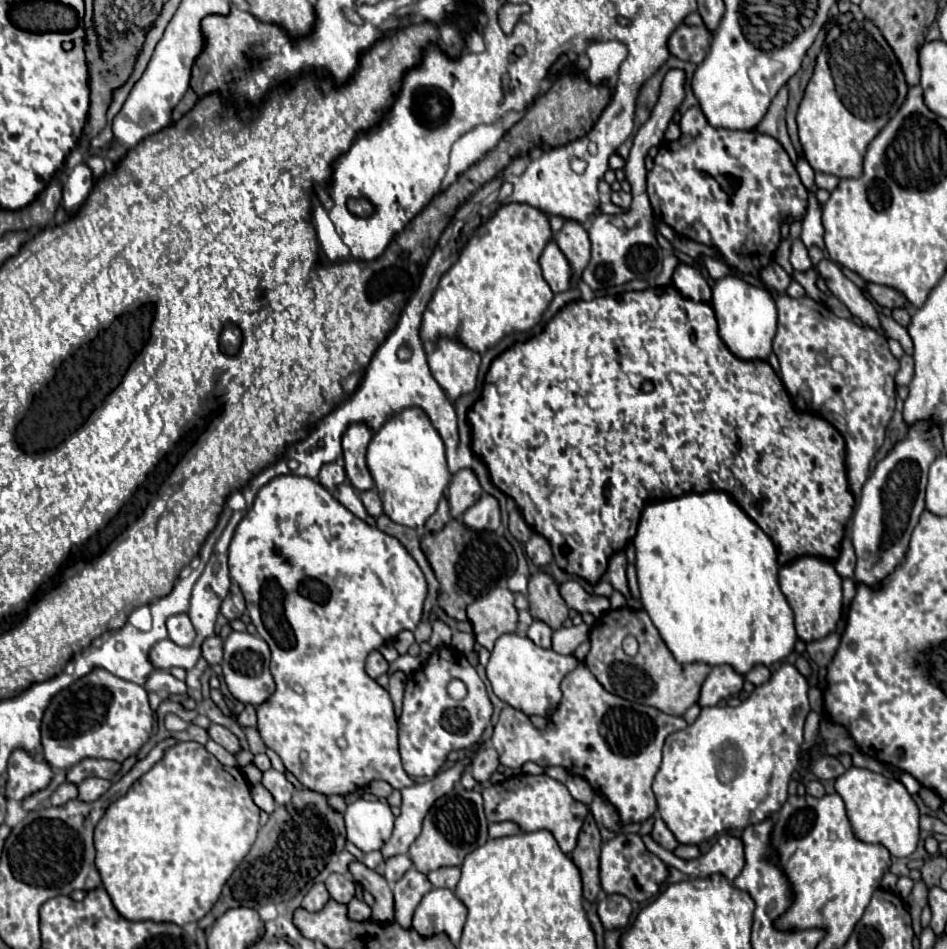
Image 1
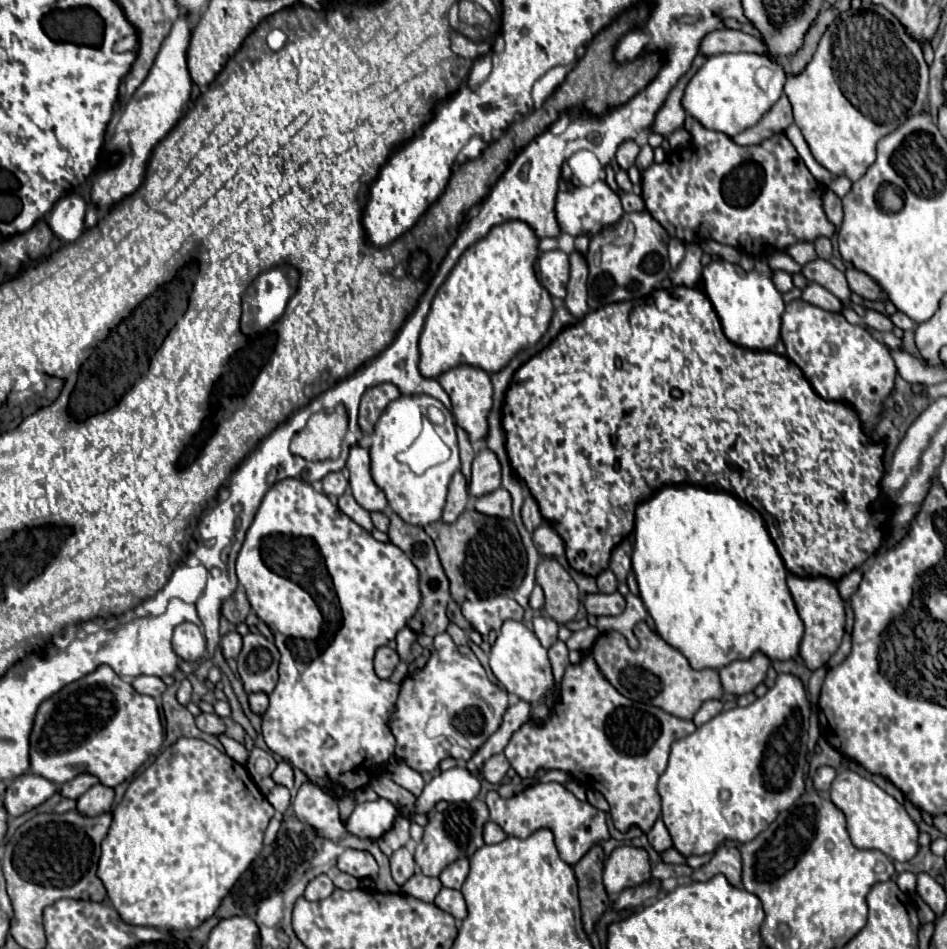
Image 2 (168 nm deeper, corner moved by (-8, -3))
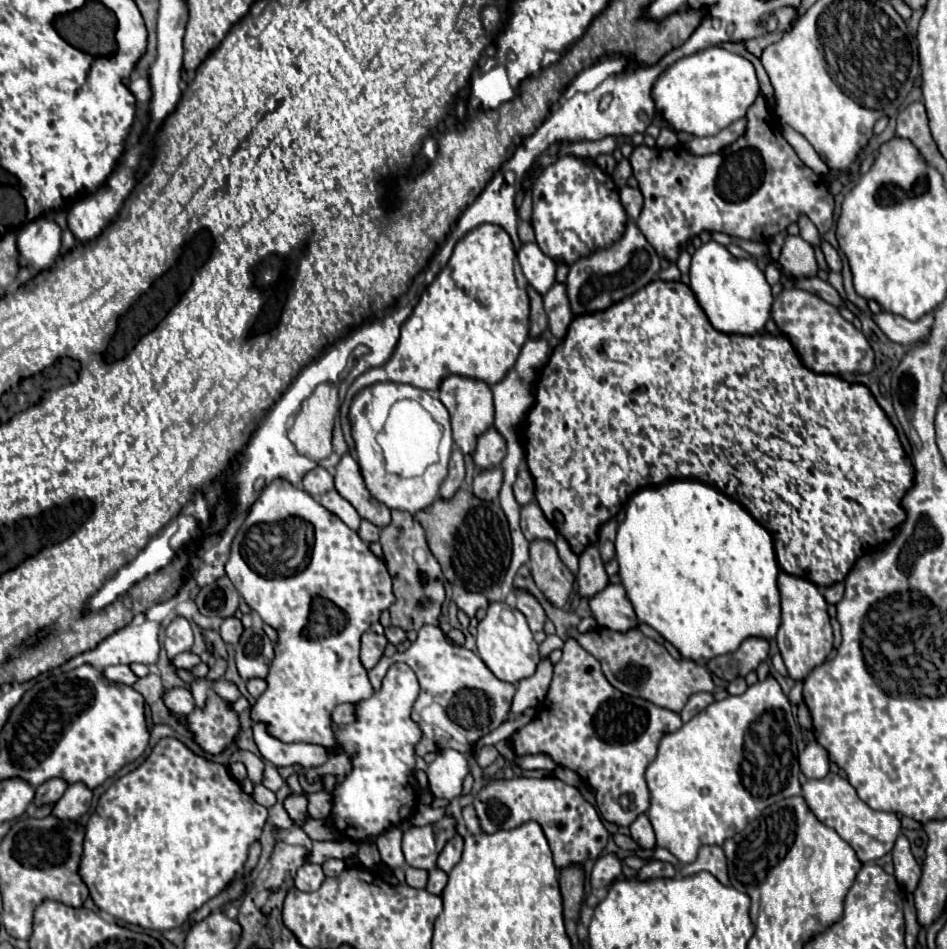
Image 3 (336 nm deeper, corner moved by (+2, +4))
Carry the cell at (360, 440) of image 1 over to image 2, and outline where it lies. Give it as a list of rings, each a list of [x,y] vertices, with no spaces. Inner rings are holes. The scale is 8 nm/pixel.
[[[352,446],[346,468],[350,470],[348,482],[350,482],[350,490],[352,490],[354,500],[358,500],[358,504],[362,504],[362,508],[366,508],[368,512],[386,512],[388,500],[370,476],[370,452],[368,452],[368,448]]]

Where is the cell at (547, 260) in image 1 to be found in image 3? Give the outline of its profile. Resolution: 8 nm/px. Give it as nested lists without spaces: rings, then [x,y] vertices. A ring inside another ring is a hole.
[[[528,243],[518,251],[518,265],[526,277],[526,281],[540,293],[548,293],[548,289],[556,281],[556,261],[544,255],[536,243]]]

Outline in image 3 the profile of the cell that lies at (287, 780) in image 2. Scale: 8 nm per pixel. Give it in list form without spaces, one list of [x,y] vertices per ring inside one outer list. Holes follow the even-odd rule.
[[[264,723],[254,725],[254,741],[262,753],[262,757],[274,767],[290,767],[298,765],[302,769],[322,767],[328,759],[328,751],[320,745],[310,743],[282,743],[266,733]]]

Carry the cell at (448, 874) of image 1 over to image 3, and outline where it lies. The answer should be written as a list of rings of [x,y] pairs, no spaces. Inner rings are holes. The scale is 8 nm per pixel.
[[[456,835],[452,841],[446,843],[446,847],[442,849],[440,857],[438,857],[438,869],[442,869],[444,873],[450,873],[452,867],[460,861],[462,857],[462,837]]]

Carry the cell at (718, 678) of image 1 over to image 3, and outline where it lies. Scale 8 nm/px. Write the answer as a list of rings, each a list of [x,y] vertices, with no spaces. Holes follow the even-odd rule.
[[[750,637],[738,647],[738,651],[712,659],[708,663],[708,669],[720,679],[732,681],[736,677],[746,677],[750,671],[756,671],[756,667],[766,657],[768,657],[768,641]]]

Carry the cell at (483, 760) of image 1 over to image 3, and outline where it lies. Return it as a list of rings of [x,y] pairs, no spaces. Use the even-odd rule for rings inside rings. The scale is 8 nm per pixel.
[[[482,747],[478,757],[476,757],[476,761],[478,761],[480,767],[488,767],[492,761],[496,761],[496,757],[498,757],[496,747]]]

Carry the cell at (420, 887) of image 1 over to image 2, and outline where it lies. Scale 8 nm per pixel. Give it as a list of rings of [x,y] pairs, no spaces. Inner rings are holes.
[[[416,872],[404,886],[400,886],[402,892],[406,892],[418,900],[426,900],[426,902],[434,902],[440,888],[442,888],[442,882],[438,878],[424,876],[422,872]]]

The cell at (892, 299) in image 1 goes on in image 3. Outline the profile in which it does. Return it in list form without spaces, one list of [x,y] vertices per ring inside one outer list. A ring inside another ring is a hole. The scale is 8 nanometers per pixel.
[[[822,241],[822,251],[826,255],[826,263],[830,267],[830,271],[836,271],[836,273],[842,273],[842,259],[840,255],[836,253],[836,249],[832,245],[828,245],[826,241]]]

